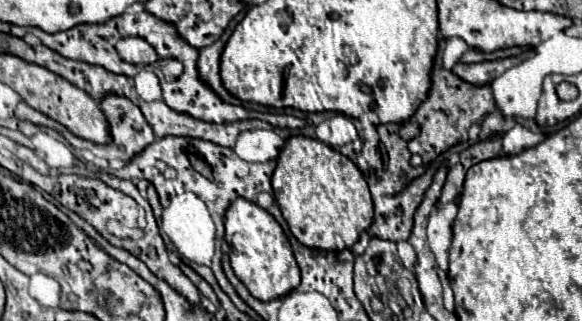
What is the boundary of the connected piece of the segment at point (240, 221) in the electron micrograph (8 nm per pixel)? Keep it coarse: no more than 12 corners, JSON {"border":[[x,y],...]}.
{"border":[[256,202],[224,214],[232,270],[262,302],[300,270],[282,226]]}

